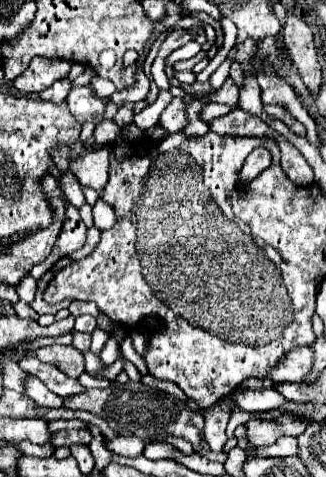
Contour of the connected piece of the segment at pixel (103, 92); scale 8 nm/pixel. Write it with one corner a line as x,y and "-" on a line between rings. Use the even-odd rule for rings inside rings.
98,75
91,79
89,87
92,88
93,93
95,93
99,99
109,99
109,97
115,93
115,85
113,85
111,81
107,81
107,79

